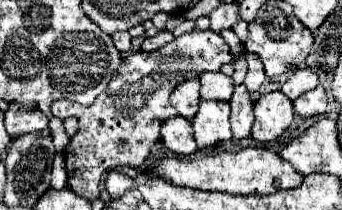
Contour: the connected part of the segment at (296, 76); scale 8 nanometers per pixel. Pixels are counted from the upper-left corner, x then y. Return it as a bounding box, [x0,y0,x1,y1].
[280,69,318,101]

